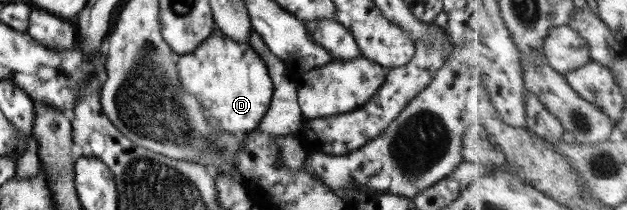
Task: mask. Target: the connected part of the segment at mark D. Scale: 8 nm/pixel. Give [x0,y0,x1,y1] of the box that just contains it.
[176,27,273,135]

